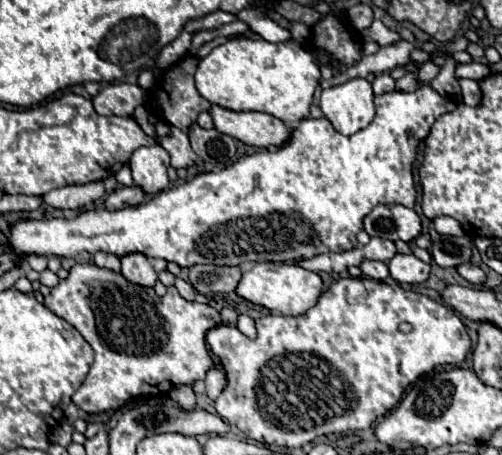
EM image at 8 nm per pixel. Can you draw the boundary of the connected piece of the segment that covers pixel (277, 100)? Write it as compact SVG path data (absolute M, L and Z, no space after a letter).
M232 39L212 49L196 69L196 89L212 105L230 111L264 111L286 123L310 117L320 69L298 41L268 43L264 39Z

